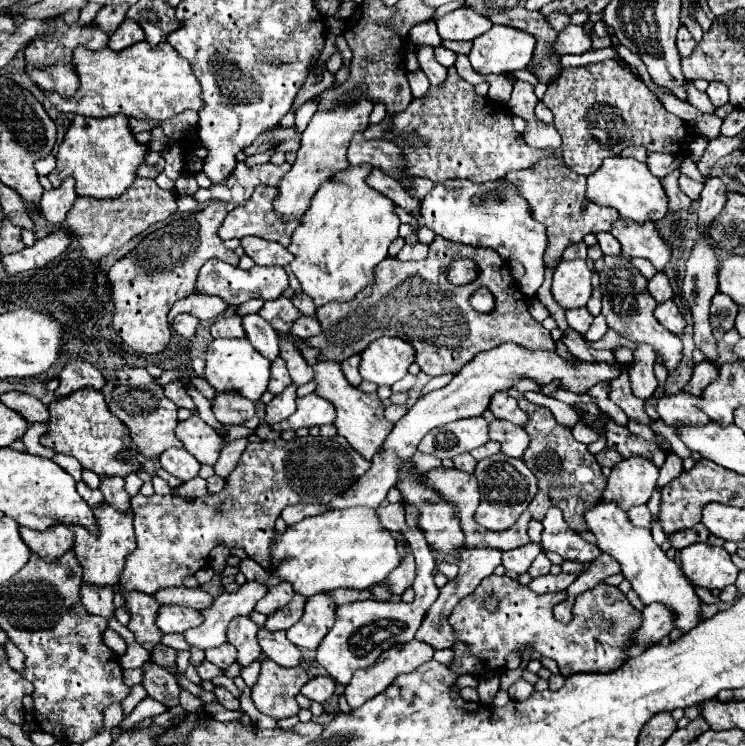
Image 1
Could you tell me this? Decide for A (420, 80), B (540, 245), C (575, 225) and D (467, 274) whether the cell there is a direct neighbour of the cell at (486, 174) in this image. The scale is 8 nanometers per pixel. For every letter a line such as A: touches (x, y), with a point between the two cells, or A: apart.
A: touches (425, 95)
B: touches (469, 180)
C: touches (531, 165)
D: apart

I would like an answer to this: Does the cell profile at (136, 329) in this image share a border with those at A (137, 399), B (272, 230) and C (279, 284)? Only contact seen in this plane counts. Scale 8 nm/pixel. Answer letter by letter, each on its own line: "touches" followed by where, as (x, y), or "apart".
A: apart
B: touches (219, 227)
C: touches (206, 262)

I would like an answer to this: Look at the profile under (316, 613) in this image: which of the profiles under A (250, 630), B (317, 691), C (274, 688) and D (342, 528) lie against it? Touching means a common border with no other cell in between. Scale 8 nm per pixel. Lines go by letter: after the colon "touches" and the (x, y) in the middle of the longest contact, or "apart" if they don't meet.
A: apart
B: apart
C: apart
D: touches (316, 594)

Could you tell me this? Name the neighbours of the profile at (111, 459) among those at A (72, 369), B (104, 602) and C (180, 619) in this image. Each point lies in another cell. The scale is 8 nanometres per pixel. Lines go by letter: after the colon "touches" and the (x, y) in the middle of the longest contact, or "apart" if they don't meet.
A: touches (79, 389)
B: apart
C: apart

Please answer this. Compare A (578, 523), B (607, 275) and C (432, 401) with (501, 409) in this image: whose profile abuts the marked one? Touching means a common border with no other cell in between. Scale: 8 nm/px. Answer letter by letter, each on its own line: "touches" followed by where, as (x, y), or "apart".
A: touches (524, 412)
B: apart
C: touches (493, 395)

